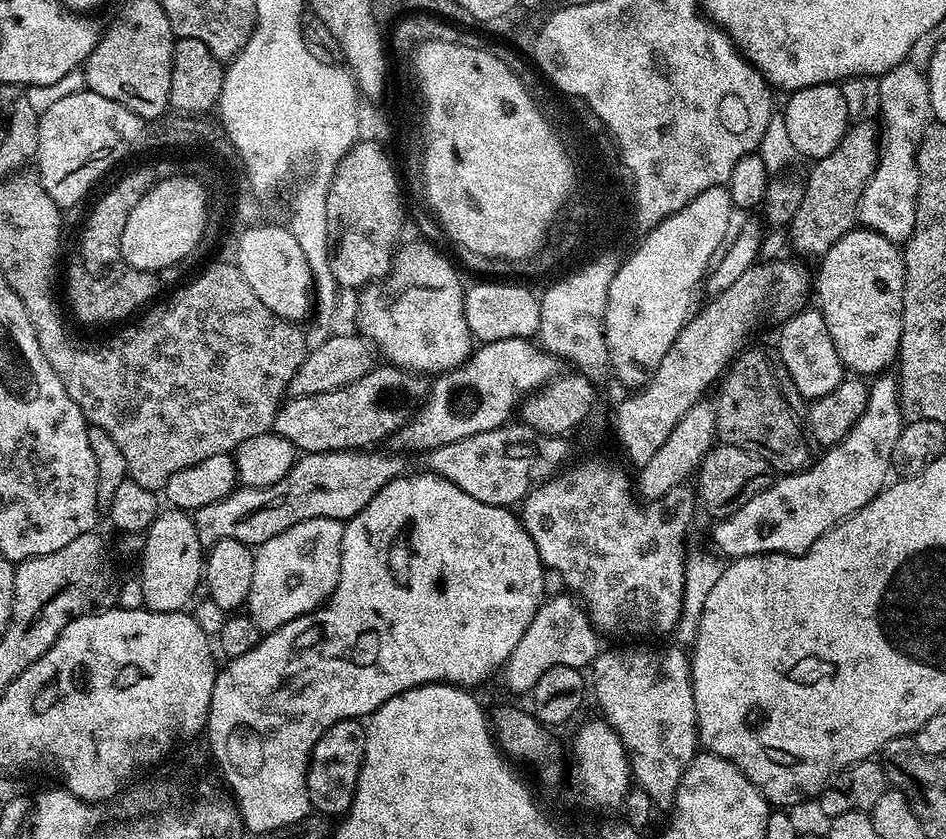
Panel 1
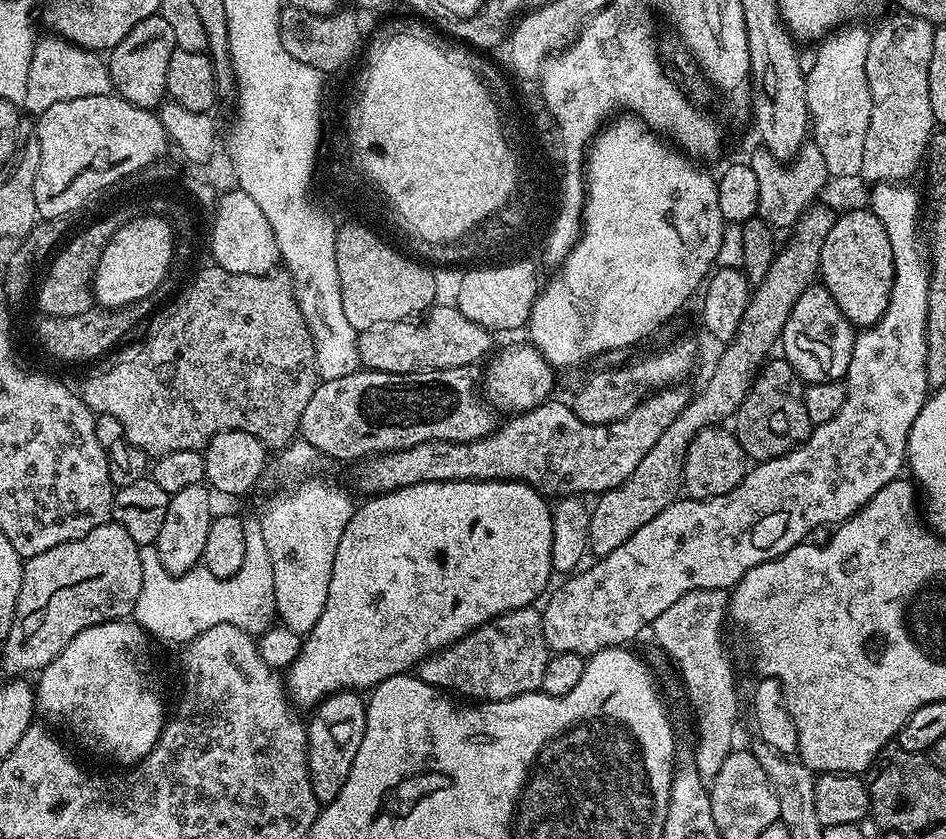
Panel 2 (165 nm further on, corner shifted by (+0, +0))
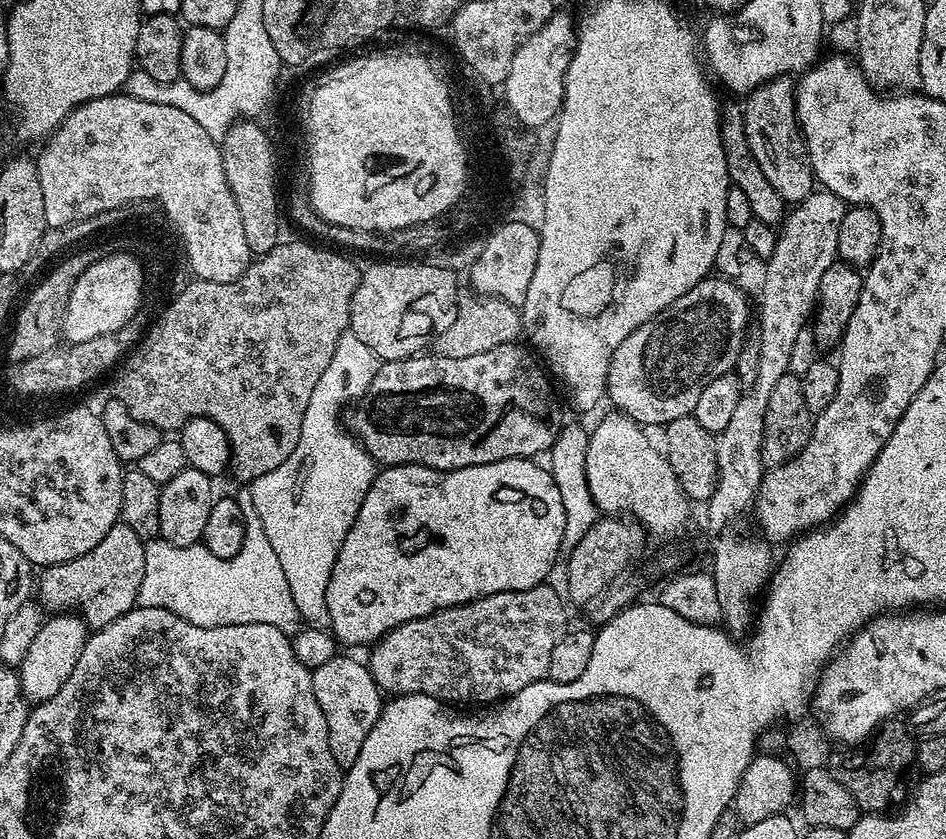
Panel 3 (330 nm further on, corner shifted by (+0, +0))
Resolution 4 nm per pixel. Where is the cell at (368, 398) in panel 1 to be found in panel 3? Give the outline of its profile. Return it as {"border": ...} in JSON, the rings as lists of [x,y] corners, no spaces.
{"border":[[[515,342],[494,347],[492,350],[470,358],[448,358],[439,354],[417,354],[405,360],[390,360],[381,363],[380,369],[374,374],[370,386],[364,395],[355,401],[351,409],[352,417],[347,417],[346,424],[353,436],[360,441],[377,465],[391,466],[394,464],[421,464],[427,468],[437,468],[440,472],[458,470],[466,466],[482,466],[499,460],[523,460],[539,457],[539,452],[547,453],[556,441],[558,423],[556,424],[556,392],[552,389],[554,380],[546,371],[545,365],[534,355],[531,347]]]}

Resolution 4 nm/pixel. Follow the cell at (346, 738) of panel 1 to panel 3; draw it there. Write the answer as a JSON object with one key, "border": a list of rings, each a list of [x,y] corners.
{"border":[[[338,654],[330,662],[311,669],[314,682],[314,698],[326,714],[326,730],[330,734],[330,754],[341,770],[354,766],[354,758],[362,754],[362,742],[366,734],[378,722],[382,707],[382,693],[374,682],[372,672],[363,659],[355,660],[352,656]]]}

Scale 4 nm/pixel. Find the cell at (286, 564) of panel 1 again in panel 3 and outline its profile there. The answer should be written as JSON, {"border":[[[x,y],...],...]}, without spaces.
{"border":[[[351,330],[338,338],[338,346],[334,346],[334,358],[330,358],[330,366],[326,366],[322,378],[318,378],[318,386],[314,386],[314,394],[310,394],[306,415],[302,417],[302,434],[298,434],[298,446],[294,446],[294,454],[290,454],[290,458],[286,458],[286,462],[282,462],[278,470],[256,476],[250,484],[255,509],[258,510],[271,546],[274,546],[274,551],[278,554],[279,565],[286,574],[287,585],[290,586],[300,619],[305,625],[314,628],[329,627],[326,586],[330,586],[330,570],[334,570],[334,558],[338,558],[338,550],[342,550],[342,542],[346,534],[350,534],[350,526],[354,526],[354,518],[362,506],[362,498],[366,498],[366,490],[370,490],[378,471],[372,455],[345,427],[342,416],[340,420],[340,408],[347,409],[364,395],[381,363],[374,350],[365,346]]]}

